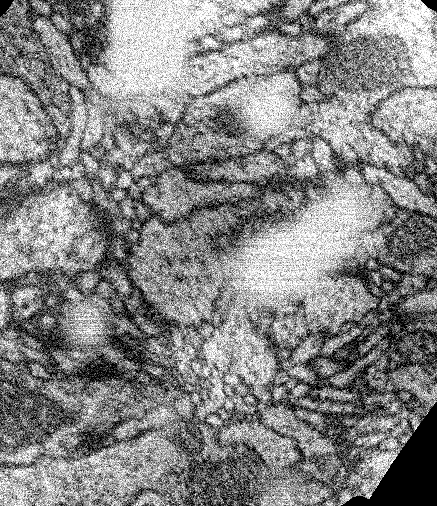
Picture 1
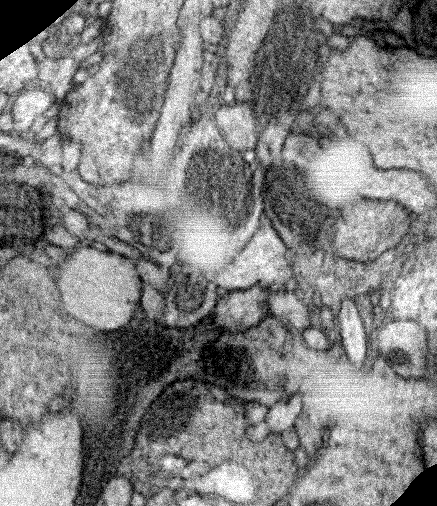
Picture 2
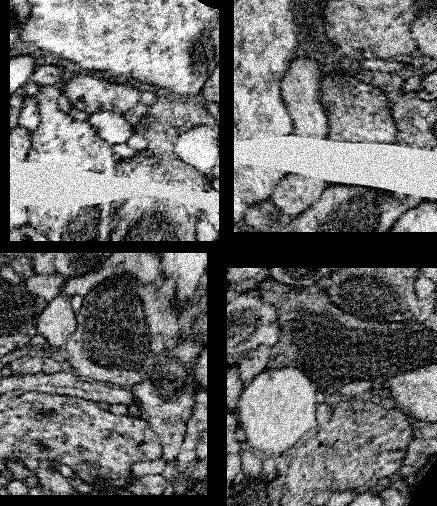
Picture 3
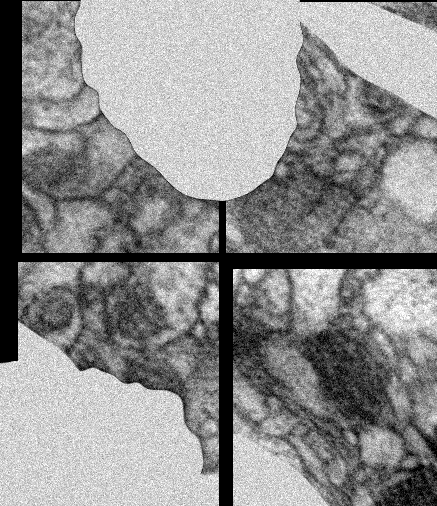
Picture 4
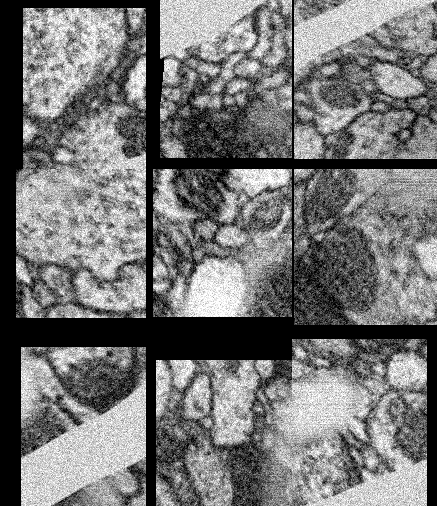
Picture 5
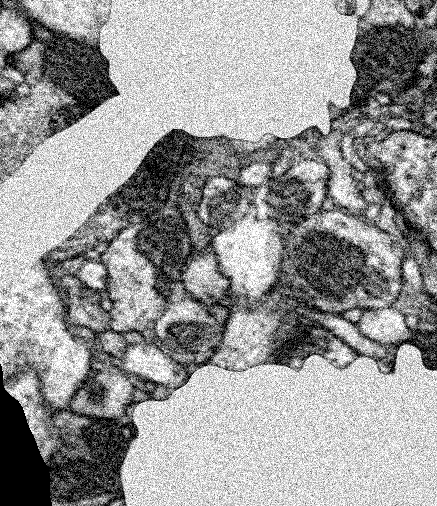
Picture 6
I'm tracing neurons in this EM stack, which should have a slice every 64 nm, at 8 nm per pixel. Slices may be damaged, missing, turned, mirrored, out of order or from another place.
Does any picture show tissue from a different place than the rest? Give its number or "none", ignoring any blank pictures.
1

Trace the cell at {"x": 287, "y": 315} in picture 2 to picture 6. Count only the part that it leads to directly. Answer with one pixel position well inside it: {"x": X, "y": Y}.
{"x": 186, "y": 326}

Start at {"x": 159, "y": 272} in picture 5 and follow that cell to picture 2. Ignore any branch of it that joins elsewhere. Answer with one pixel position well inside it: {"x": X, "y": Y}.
{"x": 76, "y": 225}

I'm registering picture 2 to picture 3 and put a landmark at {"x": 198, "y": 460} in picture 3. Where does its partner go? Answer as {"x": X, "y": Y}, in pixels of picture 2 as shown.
{"x": 61, "y": 205}

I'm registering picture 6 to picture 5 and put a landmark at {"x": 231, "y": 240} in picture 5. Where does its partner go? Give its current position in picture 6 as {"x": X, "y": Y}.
{"x": 250, "y": 173}

